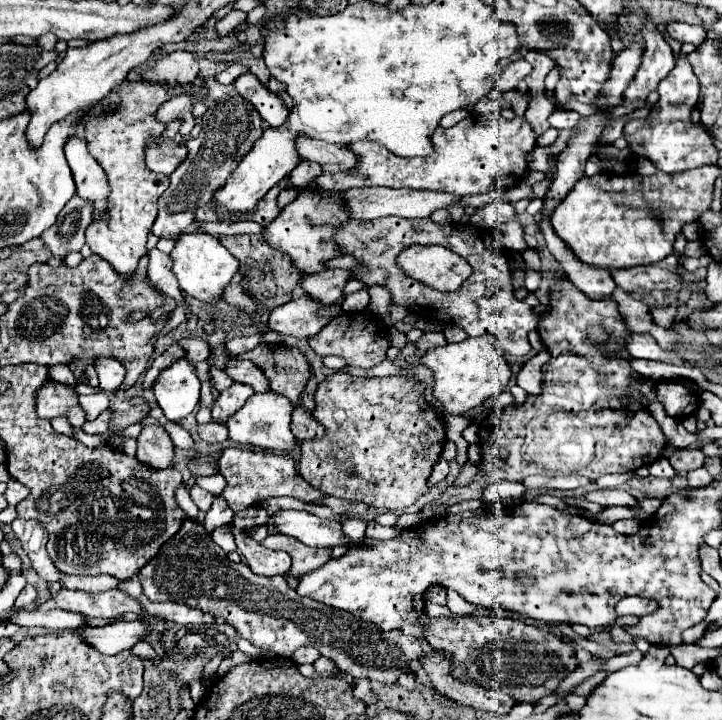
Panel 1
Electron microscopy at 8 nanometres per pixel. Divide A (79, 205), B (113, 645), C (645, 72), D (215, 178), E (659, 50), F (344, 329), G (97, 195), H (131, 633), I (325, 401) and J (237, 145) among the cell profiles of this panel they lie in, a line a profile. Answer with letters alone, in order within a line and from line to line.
A
B H
C E
D J
F
G
I

